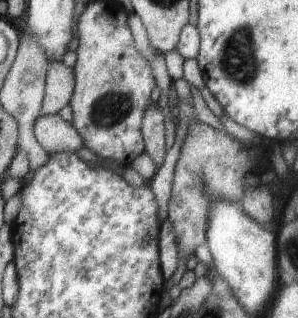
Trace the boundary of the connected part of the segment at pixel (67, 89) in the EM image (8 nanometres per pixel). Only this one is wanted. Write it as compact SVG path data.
M59 60L48 61L41 116L58 114L65 104L68 105L70 103L75 86L73 71L72 68L66 67Z

